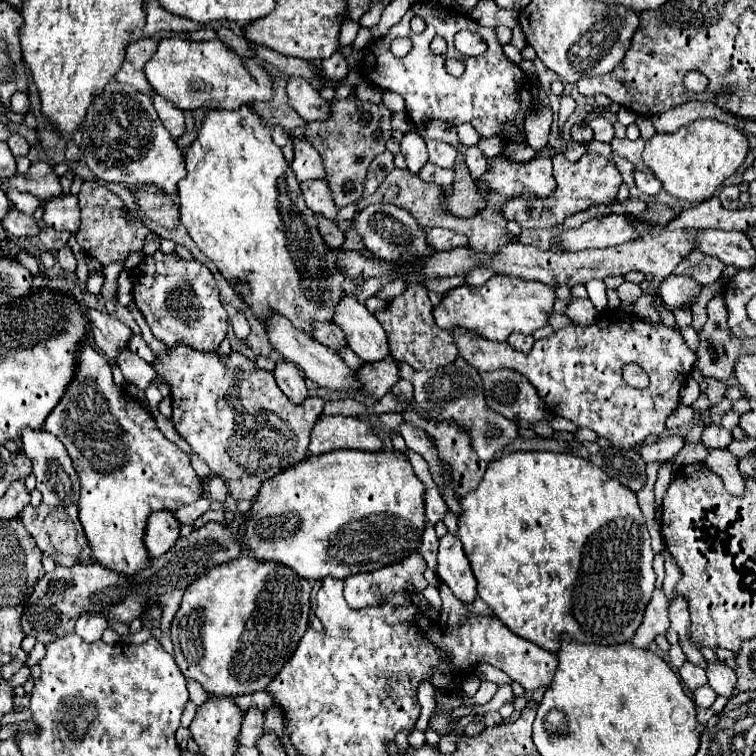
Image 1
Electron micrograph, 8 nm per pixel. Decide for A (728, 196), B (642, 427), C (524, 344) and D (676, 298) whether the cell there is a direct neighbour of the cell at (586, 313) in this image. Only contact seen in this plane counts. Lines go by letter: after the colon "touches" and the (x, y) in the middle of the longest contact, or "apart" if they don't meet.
A: apart
B: touches (585, 324)
C: apart
D: apart

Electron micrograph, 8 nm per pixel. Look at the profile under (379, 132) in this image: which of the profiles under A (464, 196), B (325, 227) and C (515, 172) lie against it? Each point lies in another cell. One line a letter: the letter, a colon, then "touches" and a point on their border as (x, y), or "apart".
A: apart
B: apart
C: apart

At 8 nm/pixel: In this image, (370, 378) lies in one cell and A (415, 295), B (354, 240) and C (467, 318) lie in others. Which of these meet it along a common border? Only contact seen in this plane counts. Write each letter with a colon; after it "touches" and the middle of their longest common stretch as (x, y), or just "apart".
A: touches (394, 357)
B: apart
C: apart

